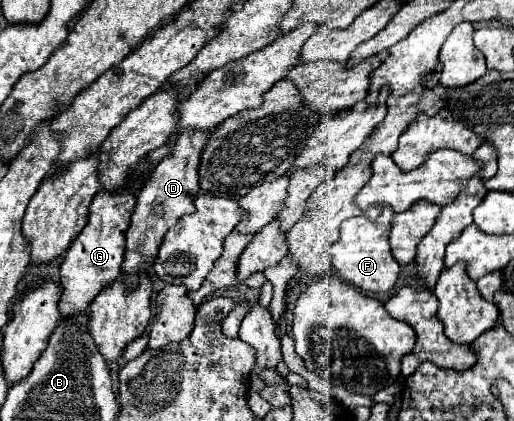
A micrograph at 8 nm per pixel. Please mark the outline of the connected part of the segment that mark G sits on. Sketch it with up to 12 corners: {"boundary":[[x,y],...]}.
{"boundary":[[136,191],[98,193],[60,265],[58,311],[120,279]]}

